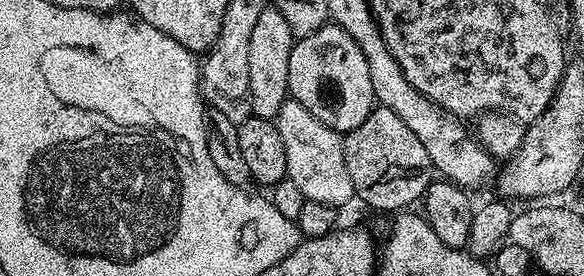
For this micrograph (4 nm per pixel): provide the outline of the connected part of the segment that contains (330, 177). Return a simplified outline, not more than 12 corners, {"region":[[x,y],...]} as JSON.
{"region":[[294,99],[274,118],[287,180],[342,207],[355,188],[343,137]]}

